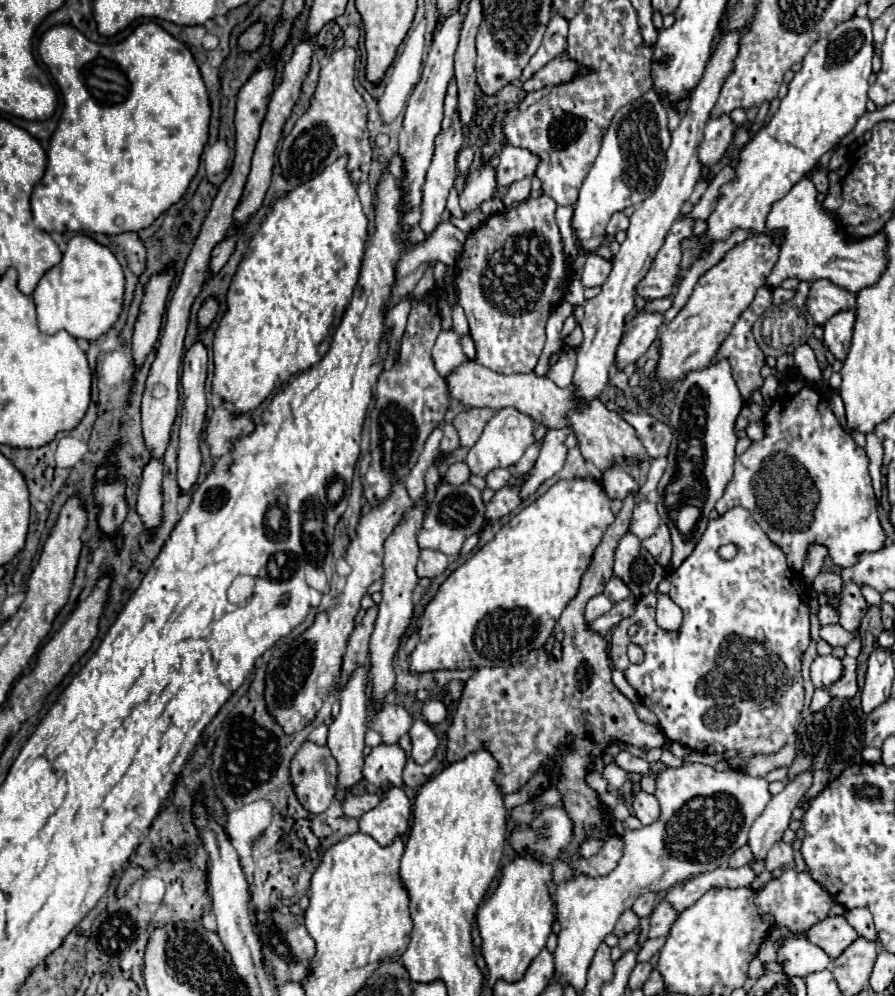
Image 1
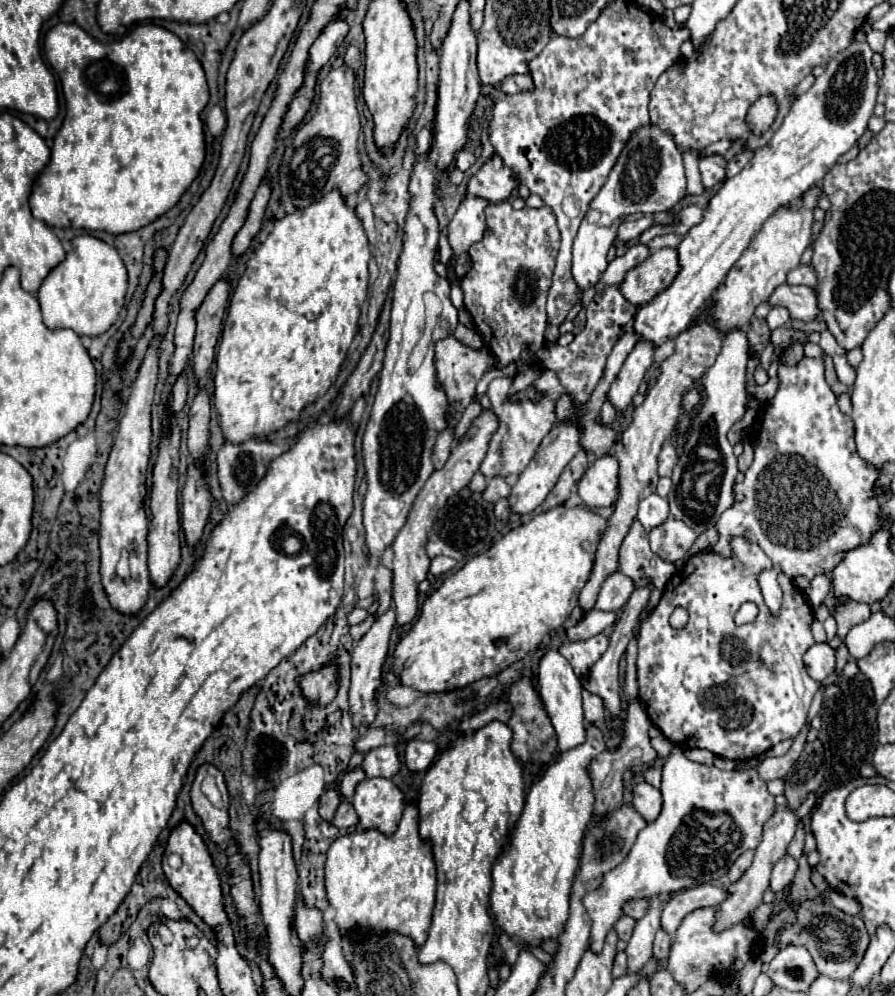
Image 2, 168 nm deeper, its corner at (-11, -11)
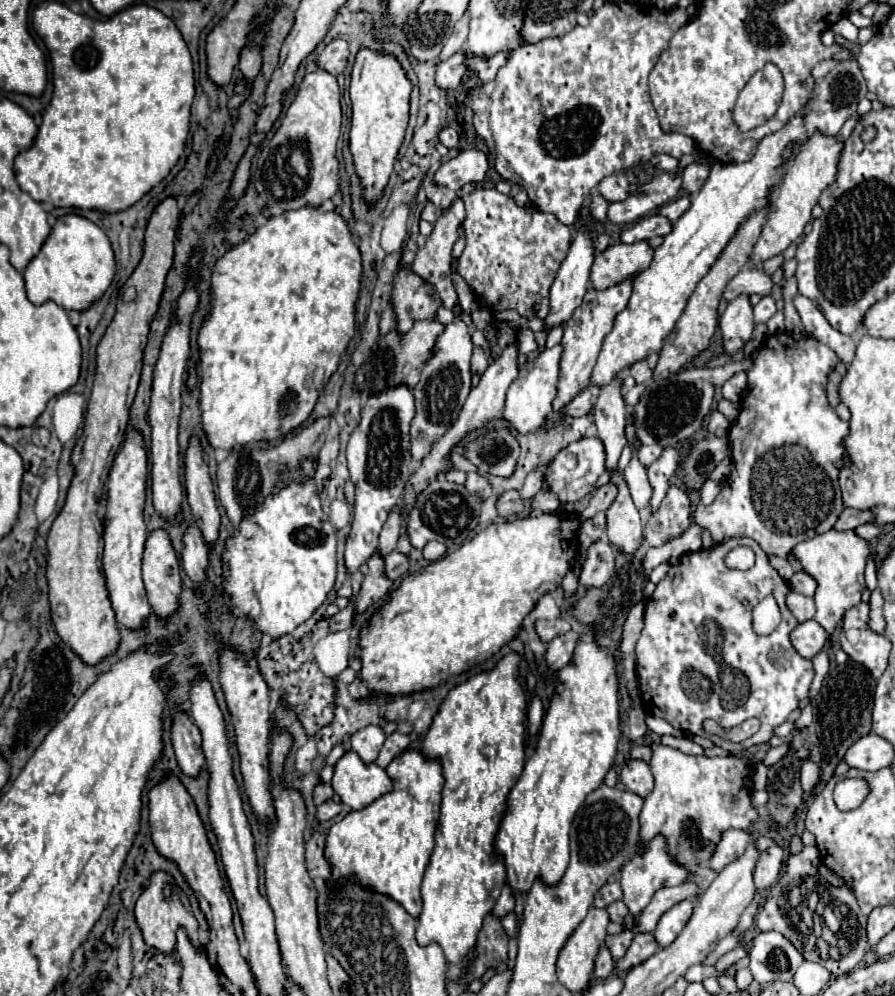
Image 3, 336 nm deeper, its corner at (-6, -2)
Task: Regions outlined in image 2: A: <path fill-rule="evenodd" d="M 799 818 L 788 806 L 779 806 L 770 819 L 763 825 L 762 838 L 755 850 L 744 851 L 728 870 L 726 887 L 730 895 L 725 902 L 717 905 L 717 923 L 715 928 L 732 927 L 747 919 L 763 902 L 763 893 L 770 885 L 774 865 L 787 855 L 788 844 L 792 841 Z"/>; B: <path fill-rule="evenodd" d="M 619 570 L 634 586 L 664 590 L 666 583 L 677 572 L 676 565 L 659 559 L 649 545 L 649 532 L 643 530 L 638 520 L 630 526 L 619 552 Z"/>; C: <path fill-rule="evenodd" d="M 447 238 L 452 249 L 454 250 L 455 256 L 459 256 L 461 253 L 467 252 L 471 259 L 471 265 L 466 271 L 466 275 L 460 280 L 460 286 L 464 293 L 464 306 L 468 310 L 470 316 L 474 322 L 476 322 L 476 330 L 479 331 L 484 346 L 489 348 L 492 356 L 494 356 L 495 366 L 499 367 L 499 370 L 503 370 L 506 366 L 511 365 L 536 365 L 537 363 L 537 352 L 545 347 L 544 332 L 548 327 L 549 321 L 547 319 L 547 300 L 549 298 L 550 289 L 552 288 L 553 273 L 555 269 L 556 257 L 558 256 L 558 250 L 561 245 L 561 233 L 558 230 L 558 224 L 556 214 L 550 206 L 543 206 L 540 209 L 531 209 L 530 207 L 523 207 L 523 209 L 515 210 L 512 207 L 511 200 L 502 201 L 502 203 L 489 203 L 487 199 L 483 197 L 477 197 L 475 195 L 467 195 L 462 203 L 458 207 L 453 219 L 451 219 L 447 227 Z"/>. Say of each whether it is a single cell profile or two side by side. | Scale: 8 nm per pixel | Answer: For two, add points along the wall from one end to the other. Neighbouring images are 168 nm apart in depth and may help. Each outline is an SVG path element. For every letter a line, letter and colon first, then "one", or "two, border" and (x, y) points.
A: two, border (755, 850), (749, 867), (736, 882), (727, 883)
B: one
C: two, border (490, 203), (484, 209), (486, 223), (484, 234), (467, 251)

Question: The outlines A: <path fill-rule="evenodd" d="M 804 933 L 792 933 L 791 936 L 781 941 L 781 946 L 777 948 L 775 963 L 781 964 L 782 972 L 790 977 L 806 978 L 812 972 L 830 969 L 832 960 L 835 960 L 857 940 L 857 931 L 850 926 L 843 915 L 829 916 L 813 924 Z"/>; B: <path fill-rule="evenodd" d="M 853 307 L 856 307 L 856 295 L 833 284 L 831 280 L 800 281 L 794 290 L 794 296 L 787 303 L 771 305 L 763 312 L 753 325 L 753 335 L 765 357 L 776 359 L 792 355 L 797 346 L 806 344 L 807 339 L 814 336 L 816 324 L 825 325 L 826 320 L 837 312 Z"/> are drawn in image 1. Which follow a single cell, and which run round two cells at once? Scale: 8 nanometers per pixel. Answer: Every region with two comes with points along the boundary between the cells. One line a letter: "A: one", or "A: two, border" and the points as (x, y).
A: two, border (806, 936), (819, 947), (831, 961)
B: two, border (811, 282), (804, 305), (816, 323)

